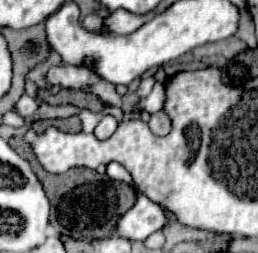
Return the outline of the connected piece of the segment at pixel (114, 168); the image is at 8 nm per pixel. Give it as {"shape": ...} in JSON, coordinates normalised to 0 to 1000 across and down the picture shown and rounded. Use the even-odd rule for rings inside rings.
{"shape":[[[430,636],[430,644],[415,652],[415,692],[422,692],[430,708],[446,708],[446,715],[484,715],[484,723],[500,723],[500,731],[516,739],[508,692],[484,676],[477,652],[461,652],[461,644],[446,644],[446,636]]]}

